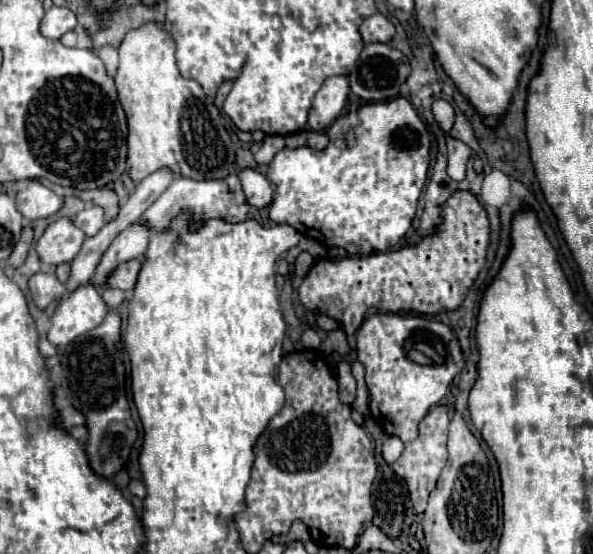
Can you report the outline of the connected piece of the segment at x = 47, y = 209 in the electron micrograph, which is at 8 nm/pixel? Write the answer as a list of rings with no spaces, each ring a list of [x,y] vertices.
[[[30,180],[28,186],[16,194],[16,204],[18,204],[18,212],[24,218],[36,220],[56,214],[58,208],[62,206],[62,198],[56,196],[46,186],[42,186],[38,180]]]

